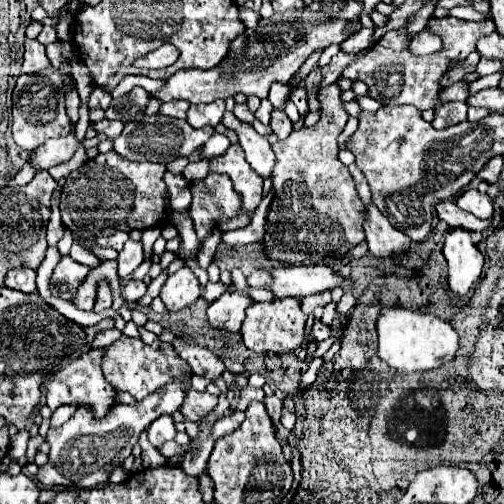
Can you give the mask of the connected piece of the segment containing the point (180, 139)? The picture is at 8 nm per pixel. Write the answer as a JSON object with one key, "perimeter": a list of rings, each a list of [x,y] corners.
{"perimeter":[[[154,114],[154,116],[144,116],[140,122],[136,124],[126,124],[122,134],[114,140],[114,150],[128,158],[128,160],[136,160],[136,162],[172,162],[178,156],[190,156],[192,150],[196,150],[198,146],[202,146],[210,136],[214,134],[214,128],[192,128],[186,120],[178,120],[172,116],[164,116],[164,114]]]}

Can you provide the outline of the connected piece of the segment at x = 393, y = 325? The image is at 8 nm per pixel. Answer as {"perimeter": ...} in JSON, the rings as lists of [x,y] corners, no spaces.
{"perimeter":[[[388,308],[382,310],[378,318],[378,356],[398,372],[412,374],[440,368],[454,360],[456,350],[458,350],[456,330],[448,322],[432,314],[418,314],[404,308]]]}

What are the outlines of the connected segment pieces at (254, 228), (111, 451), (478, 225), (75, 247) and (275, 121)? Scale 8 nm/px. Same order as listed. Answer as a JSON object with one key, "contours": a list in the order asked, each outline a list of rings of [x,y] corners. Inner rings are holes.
{"contours":[[[[272,192],[260,202],[260,206],[256,208],[256,214],[252,214],[250,226],[246,226],[246,228],[242,228],[242,230],[234,230],[234,232],[224,232],[224,234],[222,234],[222,242],[234,246],[234,244],[250,244],[250,242],[262,240],[264,224],[266,224],[264,218],[266,218],[270,200],[272,200]]],[[[172,380],[158,388],[144,400],[136,404],[120,404],[116,402],[110,414],[102,420],[96,420],[88,406],[78,406],[72,418],[62,424],[60,428],[48,430],[50,442],[50,460],[38,472],[38,480],[44,486],[78,486],[78,488],[92,488],[96,484],[108,482],[110,474],[122,466],[122,462],[132,454],[134,444],[138,442],[142,430],[154,422],[162,414],[172,414],[180,410],[184,402],[184,388],[188,380]]],[[[440,202],[438,204],[438,216],[440,220],[444,220],[448,226],[452,228],[464,228],[468,232],[484,232],[490,228],[492,218],[488,220],[480,220],[476,216],[472,216],[470,212],[458,208],[454,202]]],[[[76,240],[76,244],[72,244],[72,248],[70,248],[70,256],[76,258],[78,262],[90,266],[90,268],[94,268],[94,266],[98,266],[98,264],[104,262],[104,260],[98,258],[98,256],[96,256],[96,254],[94,254],[82,240]]],[[[276,110],[272,112],[272,120],[270,120],[270,126],[274,130],[274,134],[278,136],[278,140],[286,140],[292,132],[292,122],[288,120],[288,116],[284,114],[284,110]]]]}

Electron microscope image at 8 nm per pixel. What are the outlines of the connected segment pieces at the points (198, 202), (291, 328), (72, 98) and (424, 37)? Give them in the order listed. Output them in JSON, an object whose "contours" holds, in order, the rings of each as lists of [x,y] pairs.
{"contours":[[[[208,174],[204,180],[192,180],[190,190],[190,216],[200,242],[212,236],[222,216],[234,218],[240,214],[240,192],[232,188],[232,180],[228,180],[228,176]]],[[[284,298],[284,300],[276,300],[276,302],[254,302],[246,310],[246,320],[244,320],[240,332],[244,336],[244,344],[254,352],[286,354],[300,346],[302,336],[304,336],[304,324],[306,324],[306,316],[302,312],[300,300]]],[[[70,86],[70,88],[66,90],[66,112],[68,112],[72,124],[76,124],[76,120],[78,120],[78,106],[80,106],[78,92],[76,92],[76,88]]],[[[424,28],[420,34],[416,34],[410,42],[412,54],[420,56],[420,54],[428,54],[428,52],[438,52],[442,48],[440,44],[440,36],[436,36],[434,32],[428,32],[428,28]]]]}

